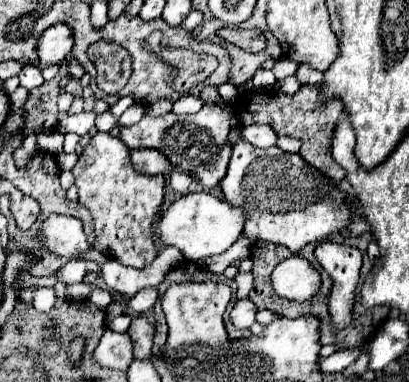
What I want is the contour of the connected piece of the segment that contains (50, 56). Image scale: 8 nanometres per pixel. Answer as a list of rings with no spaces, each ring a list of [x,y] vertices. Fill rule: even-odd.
[[[58,23],[48,27],[40,39],[38,39],[38,67],[50,67],[50,65],[60,65],[62,61],[68,59],[68,53],[72,51],[72,31],[68,25]]]

